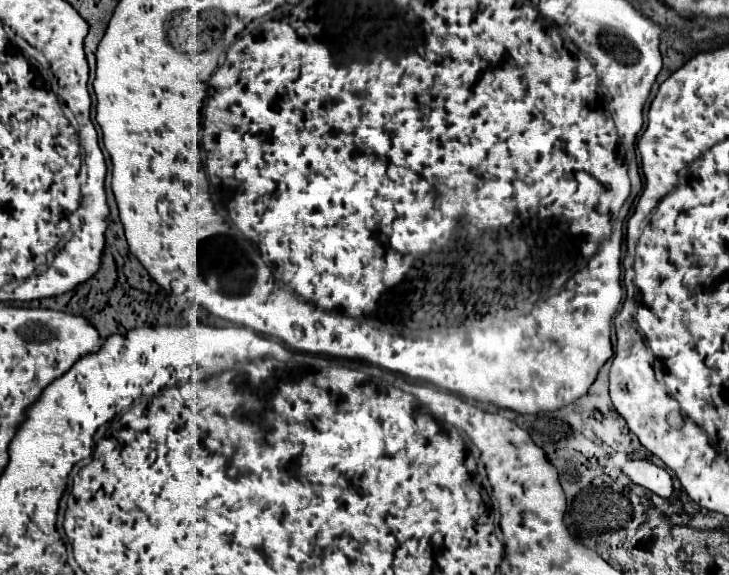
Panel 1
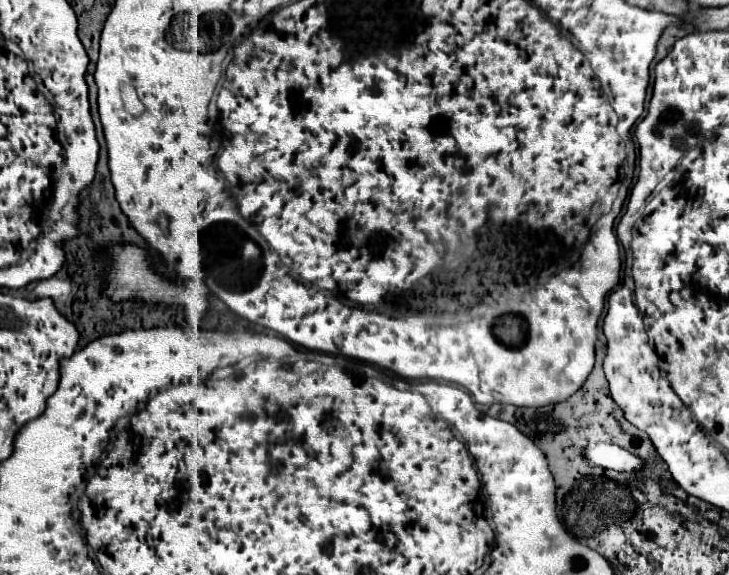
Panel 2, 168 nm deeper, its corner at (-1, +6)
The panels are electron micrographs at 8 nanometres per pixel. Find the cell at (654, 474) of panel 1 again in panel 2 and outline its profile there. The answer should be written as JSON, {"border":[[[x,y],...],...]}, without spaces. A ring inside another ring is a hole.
{"border":[[[609,443],[589,445],[583,453],[591,465],[597,465],[603,469],[637,473],[637,469],[641,469],[641,465],[645,465],[645,461],[641,461],[641,457],[621,449],[619,445],[609,445]]]}

